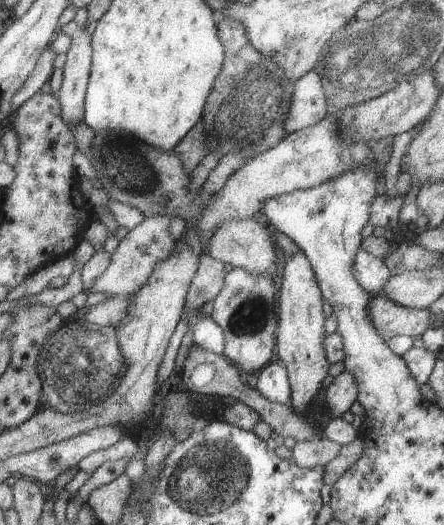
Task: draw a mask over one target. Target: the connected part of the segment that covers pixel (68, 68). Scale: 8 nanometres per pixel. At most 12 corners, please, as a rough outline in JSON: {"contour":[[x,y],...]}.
{"contour":[[74,20],[60,26],[71,37],[57,94],[62,119],[84,122],[91,70],[91,36]]}

